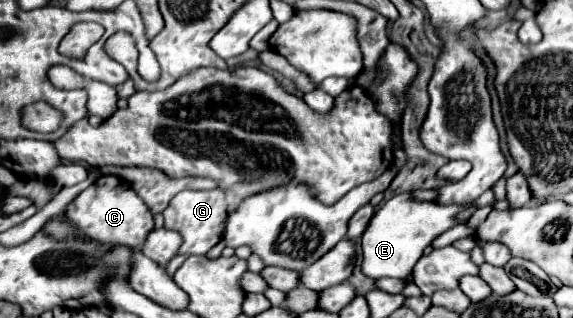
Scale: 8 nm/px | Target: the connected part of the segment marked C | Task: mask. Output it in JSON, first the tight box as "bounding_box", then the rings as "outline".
{"bounding_box":[66,175,154,247],"outline":[[[102,175],[98,177],[88,189],[84,189],[68,207],[66,215],[82,227],[82,233],[88,235],[90,239],[98,239],[102,243],[118,243],[118,245],[128,245],[128,247],[140,247],[144,237],[150,233],[154,227],[152,213],[144,205],[144,201],[134,193],[134,189],[112,175]]]}

